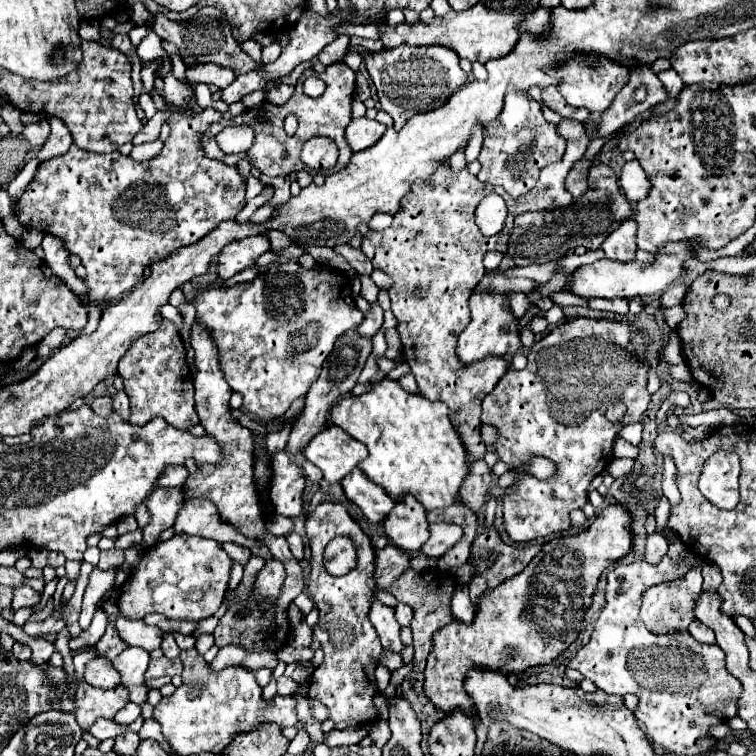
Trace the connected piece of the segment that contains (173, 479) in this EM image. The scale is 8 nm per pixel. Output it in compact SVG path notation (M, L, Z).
M169 465L169 469L165 469L165 473L161 473L161 477L157 479L159 487L183 487L187 481L187 469L185 465Z

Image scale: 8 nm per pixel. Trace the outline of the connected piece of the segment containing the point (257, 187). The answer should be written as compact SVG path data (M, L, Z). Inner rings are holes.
M253 175L247 177L246 186L247 188L246 188L245 199L247 202L253 199L255 195L259 195L259 193L263 191L263 183L261 183L261 181L257 179L257 177L253 177Z

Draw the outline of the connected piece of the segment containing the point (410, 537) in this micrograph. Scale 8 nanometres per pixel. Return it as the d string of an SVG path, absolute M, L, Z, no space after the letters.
M405 497L405 501L395 503L389 517L383 521L383 531L395 547L405 551L421 549L429 537L429 523L423 505L413 497Z

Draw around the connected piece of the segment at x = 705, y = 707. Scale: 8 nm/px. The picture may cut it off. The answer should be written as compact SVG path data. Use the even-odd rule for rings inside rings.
M685 551L679 563L673 563L665 555L657 565L635 561L609 571L607 603L595 623L591 641L569 663L571 669L577 669L607 694L633 693L639 699L635 717L645 727L649 739L657 747L677 755L705 755L713 749L715 741L707 737L709 727L735 717L741 697L741 683L725 669L725 653L717 645L701 645L689 633L655 635L639 617L645 589L685 577L696 558L691 551Z

